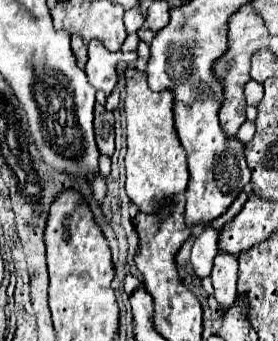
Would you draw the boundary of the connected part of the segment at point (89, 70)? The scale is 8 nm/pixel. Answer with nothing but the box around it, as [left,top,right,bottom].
[85,40,137,94]

